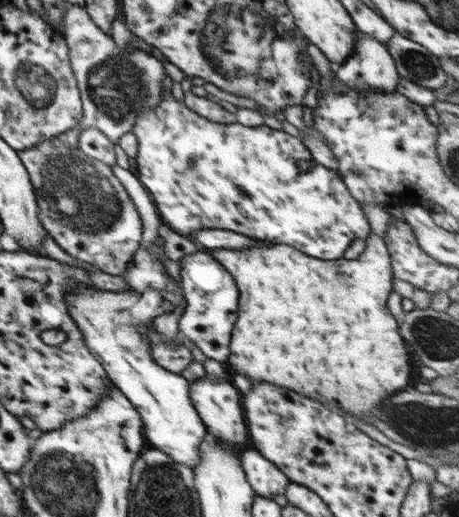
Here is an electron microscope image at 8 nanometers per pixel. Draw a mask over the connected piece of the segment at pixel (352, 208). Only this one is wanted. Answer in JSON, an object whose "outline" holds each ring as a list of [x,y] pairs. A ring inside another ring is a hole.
{"outline":[[[165,83],[160,103],[148,112],[139,114],[132,132],[138,137],[136,176],[146,188],[163,224],[178,235],[190,235],[205,228],[232,230],[256,240],[276,240],[294,246],[296,250],[320,258],[343,260],[343,254],[356,239],[366,240],[371,234],[368,219],[359,202],[351,195],[338,172],[320,164],[306,172],[298,167],[300,160],[313,160],[310,150],[299,137],[265,124],[244,126],[216,124],[172,96]]]}

